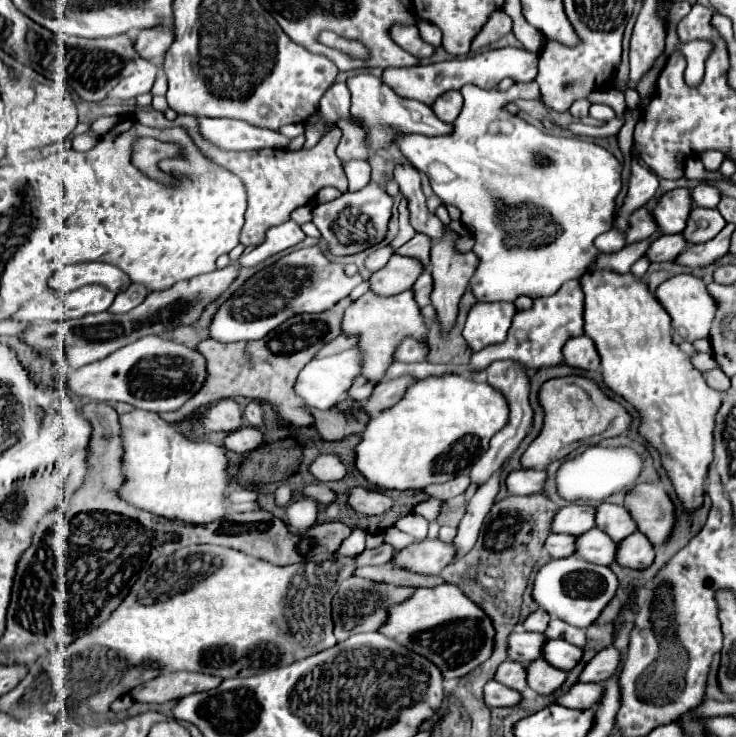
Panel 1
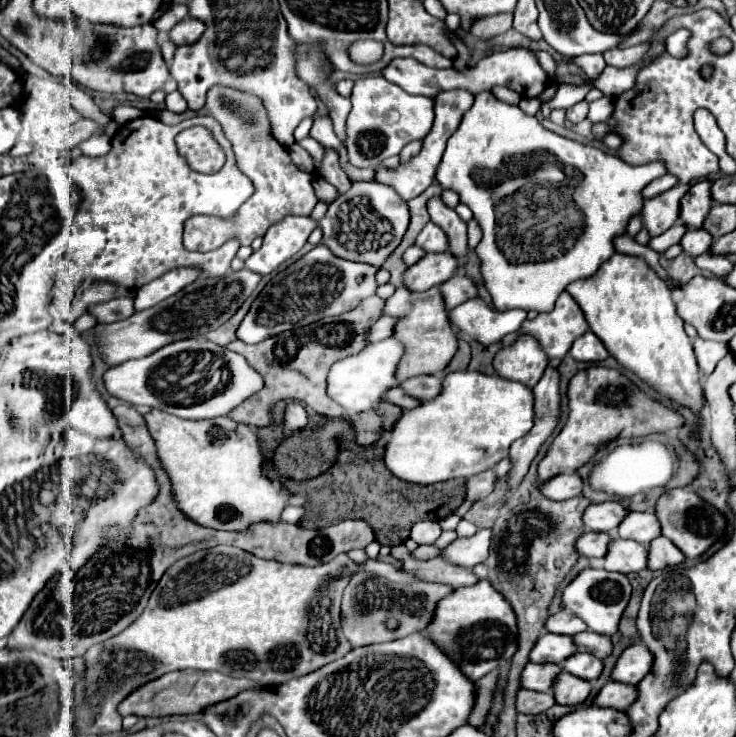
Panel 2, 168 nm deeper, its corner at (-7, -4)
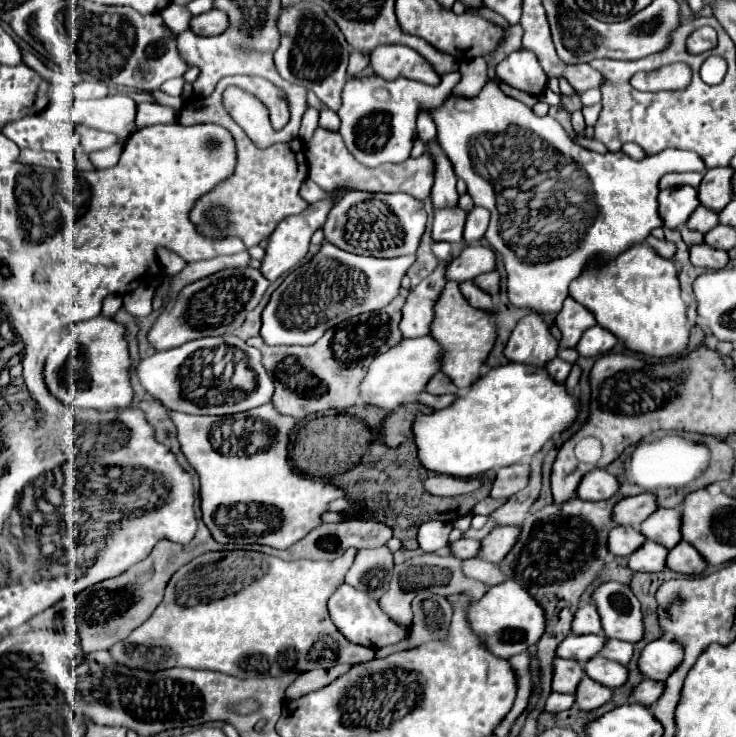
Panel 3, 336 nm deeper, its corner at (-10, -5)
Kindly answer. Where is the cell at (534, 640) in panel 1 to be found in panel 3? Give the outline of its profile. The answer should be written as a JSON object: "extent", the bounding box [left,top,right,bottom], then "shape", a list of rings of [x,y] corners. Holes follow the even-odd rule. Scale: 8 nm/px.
{"extent":[556,634,606,662],"shape":[[[586,634],[586,636],[568,636],[556,650],[556,654],[560,658],[572,658],[578,662],[588,662],[590,658],[594,658],[596,654],[600,654],[600,650],[606,644],[606,636],[602,634]]]}

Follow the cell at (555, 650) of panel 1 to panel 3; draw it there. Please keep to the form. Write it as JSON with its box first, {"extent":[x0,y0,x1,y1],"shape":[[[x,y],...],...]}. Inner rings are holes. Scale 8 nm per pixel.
{"extent":[584,656,628,688],"shape":[[[596,656],[596,658],[588,660],[584,668],[592,680],[596,680],[608,688],[620,688],[628,680],[628,670],[618,662],[606,660],[604,656]]]}

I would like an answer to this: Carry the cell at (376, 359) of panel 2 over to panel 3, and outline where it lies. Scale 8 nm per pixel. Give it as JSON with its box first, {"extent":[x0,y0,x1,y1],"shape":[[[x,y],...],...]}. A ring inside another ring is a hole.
{"extent":[360,336,444,410],"shape":[[[432,336],[406,338],[386,354],[380,354],[370,364],[368,374],[360,386],[360,400],[384,410],[396,410],[398,406],[416,400],[416,396],[424,390],[426,382],[430,382],[430,378],[440,372],[442,356],[444,348]]]}

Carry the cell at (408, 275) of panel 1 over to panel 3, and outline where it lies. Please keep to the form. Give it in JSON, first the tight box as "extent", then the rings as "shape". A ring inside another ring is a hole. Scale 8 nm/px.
{"extent":[448,242,496,282],"shape":[[[476,242],[474,246],[462,248],[462,252],[448,266],[448,280],[464,282],[472,280],[484,272],[492,272],[496,268],[496,252],[490,246],[482,246]]]}

